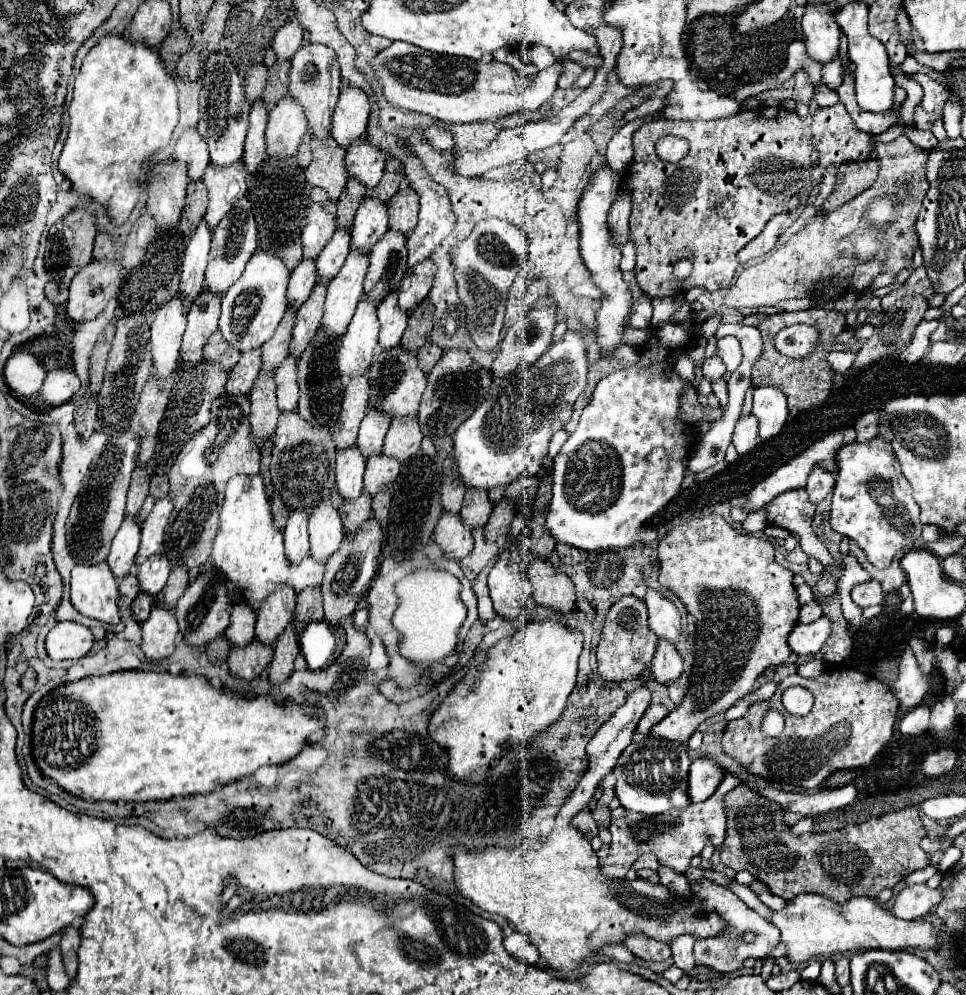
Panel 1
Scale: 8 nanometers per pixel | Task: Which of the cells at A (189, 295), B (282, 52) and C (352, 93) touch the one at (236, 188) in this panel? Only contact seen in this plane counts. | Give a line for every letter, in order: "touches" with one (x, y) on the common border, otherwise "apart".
A: touches (207, 227)
B: apart
C: apart

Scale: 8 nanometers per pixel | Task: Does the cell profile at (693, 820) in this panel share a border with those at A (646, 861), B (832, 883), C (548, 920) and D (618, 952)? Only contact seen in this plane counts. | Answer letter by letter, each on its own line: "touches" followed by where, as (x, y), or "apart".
A: touches (646, 853)
B: touches (724, 812)
C: touches (606, 875)
D: apart

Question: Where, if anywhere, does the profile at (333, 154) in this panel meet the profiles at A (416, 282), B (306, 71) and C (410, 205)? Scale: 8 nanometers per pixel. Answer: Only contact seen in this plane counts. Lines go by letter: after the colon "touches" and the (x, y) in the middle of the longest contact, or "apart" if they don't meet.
A: apart
B: touches (320, 140)
C: apart

